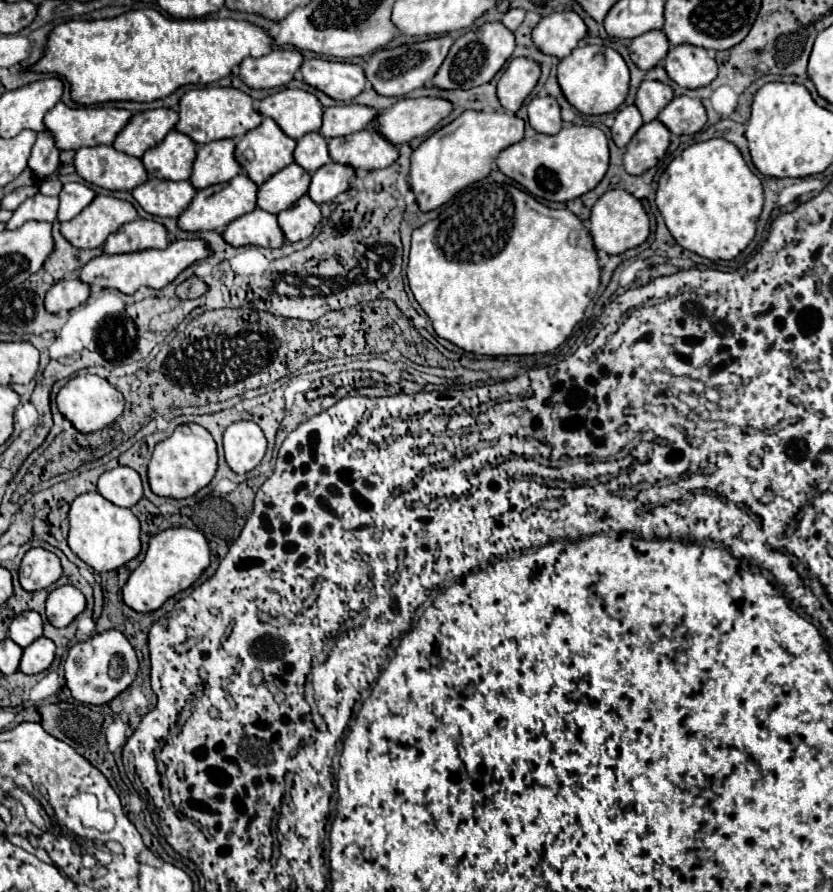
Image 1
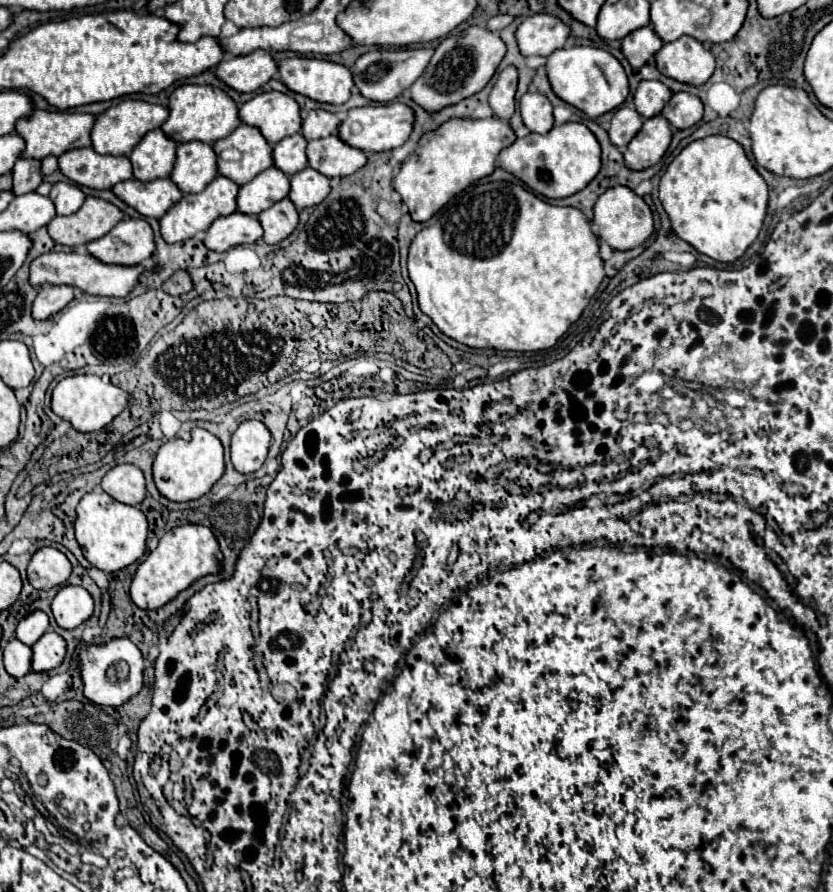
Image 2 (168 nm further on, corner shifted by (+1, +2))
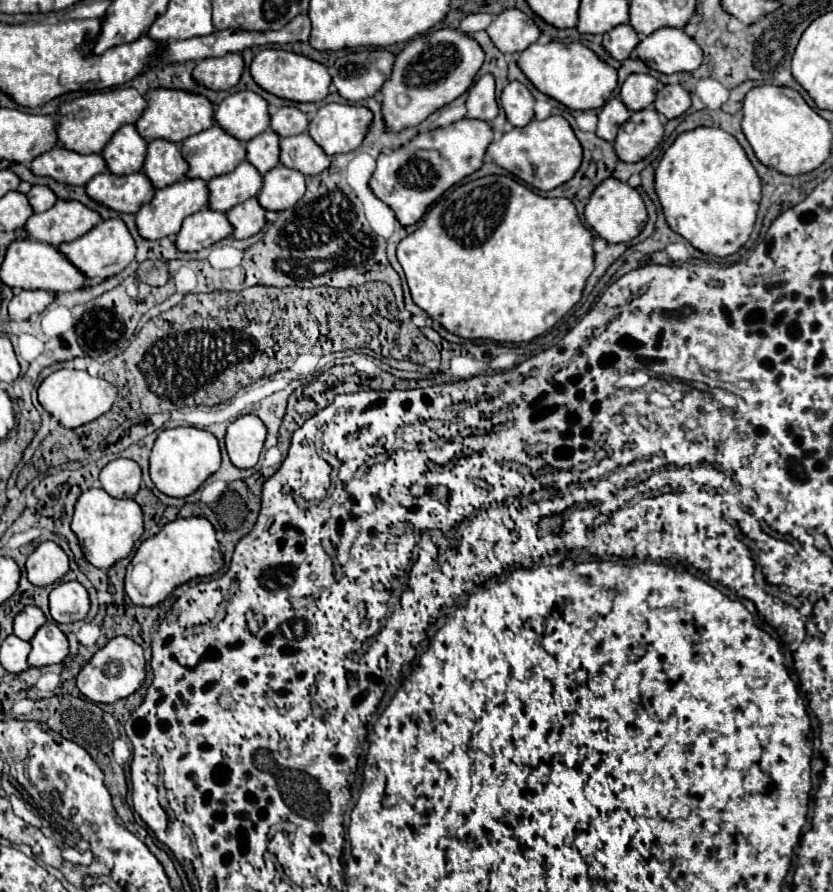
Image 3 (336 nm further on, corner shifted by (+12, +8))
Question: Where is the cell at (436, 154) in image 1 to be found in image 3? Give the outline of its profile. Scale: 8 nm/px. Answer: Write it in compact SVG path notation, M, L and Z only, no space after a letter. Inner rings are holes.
M462 118L446 128L418 134L412 142L378 156L378 166L368 182L374 196L388 204L402 226L416 224L450 186L470 176L482 166L488 144L494 140L492 128L484 120ZM430 166L436 174L430 174Z

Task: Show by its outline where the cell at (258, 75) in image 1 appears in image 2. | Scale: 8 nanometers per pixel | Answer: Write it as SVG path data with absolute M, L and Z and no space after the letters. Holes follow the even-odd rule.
M255 50L245 56L225 58L215 74L237 92L255 92L279 74L279 64L267 50Z

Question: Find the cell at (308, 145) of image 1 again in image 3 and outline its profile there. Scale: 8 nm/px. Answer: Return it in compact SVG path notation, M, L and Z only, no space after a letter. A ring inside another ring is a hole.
M272 130L262 132L260 136L256 136L244 144L246 160L260 174L268 172L270 168L274 168L278 164L278 156L280 156L280 152L276 152L278 142L280 142L280 136L276 136L276 132L272 132Z

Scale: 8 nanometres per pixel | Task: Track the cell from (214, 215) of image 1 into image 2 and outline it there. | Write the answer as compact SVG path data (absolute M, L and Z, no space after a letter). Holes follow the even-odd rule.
M217 176L203 192L199 194L187 194L183 196L181 202L177 202L161 220L161 236L165 242L173 244L173 242L183 242L189 240L201 232L205 232L217 218L221 216L229 216L233 212L237 212L237 194L239 194L239 184L225 178L225 176Z

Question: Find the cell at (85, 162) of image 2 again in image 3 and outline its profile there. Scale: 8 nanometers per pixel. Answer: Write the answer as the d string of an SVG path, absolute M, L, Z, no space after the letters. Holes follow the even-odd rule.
M56 146L32 160L30 172L34 176L48 176L56 182L70 186L84 186L96 174L106 172L104 158L100 154L78 154Z

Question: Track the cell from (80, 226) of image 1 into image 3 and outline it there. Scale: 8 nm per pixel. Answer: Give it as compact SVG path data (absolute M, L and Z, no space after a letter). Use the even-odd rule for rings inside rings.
M56 200L56 204L50 210L42 214L32 214L24 224L24 230L32 240L58 246L62 242L72 242L84 236L98 222L100 222L98 212L86 208L84 204L74 200L72 202Z

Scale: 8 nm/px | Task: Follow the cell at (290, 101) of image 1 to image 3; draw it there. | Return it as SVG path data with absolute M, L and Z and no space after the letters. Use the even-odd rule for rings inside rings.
M250 90L234 92L220 102L214 120L226 134L248 142L268 130L268 104Z

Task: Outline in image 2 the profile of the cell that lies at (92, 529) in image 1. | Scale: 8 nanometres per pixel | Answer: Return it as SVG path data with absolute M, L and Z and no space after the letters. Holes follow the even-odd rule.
M89 492L77 504L75 538L83 550L83 556L91 566L103 572L117 572L145 554L147 540L147 520L137 506L127 506L113 500L105 492Z

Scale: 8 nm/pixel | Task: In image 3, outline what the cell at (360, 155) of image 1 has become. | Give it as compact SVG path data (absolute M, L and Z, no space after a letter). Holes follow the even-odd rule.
M304 132L300 136L288 136L280 140L280 164L310 176L328 168L330 158L324 156L322 148L312 144L312 138Z

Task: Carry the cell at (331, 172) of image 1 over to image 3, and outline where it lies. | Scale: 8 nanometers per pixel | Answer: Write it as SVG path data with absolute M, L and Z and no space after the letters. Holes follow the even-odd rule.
M278 164L262 176L262 188L256 198L264 210L282 212L292 208L300 196L304 196L304 192L304 174Z

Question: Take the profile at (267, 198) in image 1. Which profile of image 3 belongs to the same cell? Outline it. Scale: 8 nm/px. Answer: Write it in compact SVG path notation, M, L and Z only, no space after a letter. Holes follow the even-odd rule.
M242 162L232 172L216 176L208 182L208 208L226 212L228 208L256 196L260 190L262 174L252 164Z

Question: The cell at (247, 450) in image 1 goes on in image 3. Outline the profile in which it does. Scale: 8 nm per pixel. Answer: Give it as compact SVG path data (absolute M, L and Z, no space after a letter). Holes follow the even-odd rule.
M248 414L232 422L226 432L226 448L232 464L236 468L252 468L264 448L264 440L266 426L258 416Z

